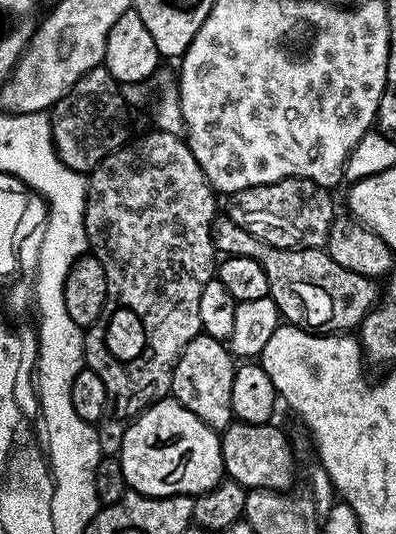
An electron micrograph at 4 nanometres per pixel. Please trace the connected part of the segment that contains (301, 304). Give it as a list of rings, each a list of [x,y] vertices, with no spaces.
[[[226,216],[216,217],[211,235],[220,255],[249,256],[265,268],[271,289],[269,296],[277,304],[284,323],[320,334],[351,332],[361,326],[363,318],[376,305],[376,283],[372,279],[362,278],[357,272],[341,268],[337,260],[329,257],[326,249],[280,248],[253,236]]]

